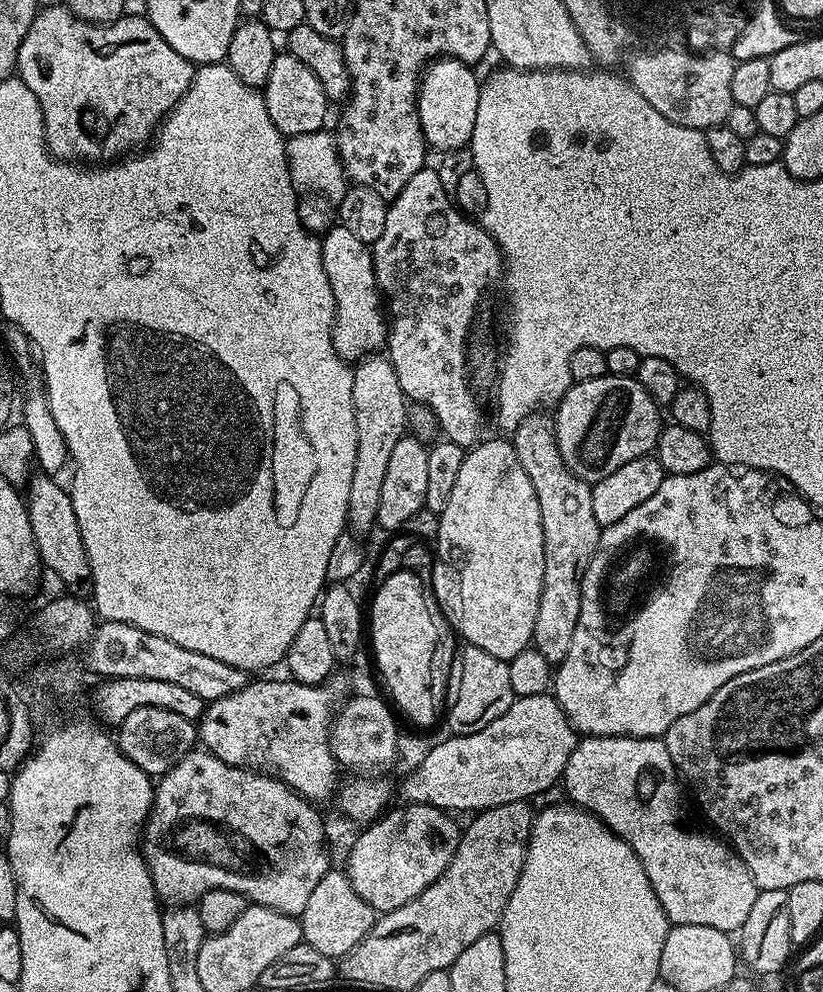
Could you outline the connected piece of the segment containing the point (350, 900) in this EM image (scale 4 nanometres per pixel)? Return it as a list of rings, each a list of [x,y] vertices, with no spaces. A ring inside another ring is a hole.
[[[330,870],[314,886],[310,893],[310,899],[306,902],[306,910],[300,913],[300,935],[303,943],[314,946],[318,954],[326,954],[333,958],[345,956],[350,950],[354,950],[370,934],[370,930],[376,925],[378,913],[350,886],[350,878],[347,871]]]

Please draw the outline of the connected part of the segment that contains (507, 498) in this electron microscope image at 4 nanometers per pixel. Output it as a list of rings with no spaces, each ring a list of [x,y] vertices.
[[[485,439],[465,451],[446,510],[439,513],[440,525],[434,548],[444,548],[444,556],[448,556],[452,564],[460,564],[460,572],[464,572],[463,639],[486,650],[486,654],[494,654],[494,658],[510,661],[514,654],[522,654],[522,650],[532,644],[544,573],[544,539],[538,494],[534,494],[534,486],[530,486],[522,462],[518,462],[511,439],[500,439],[504,440]]]

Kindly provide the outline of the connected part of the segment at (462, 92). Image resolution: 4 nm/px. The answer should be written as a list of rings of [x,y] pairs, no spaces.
[[[447,58],[433,60],[424,69],[420,77],[420,92],[416,95],[416,113],[422,126],[424,143],[429,149],[456,152],[471,145],[482,83],[481,77],[476,77],[476,71],[473,65]]]

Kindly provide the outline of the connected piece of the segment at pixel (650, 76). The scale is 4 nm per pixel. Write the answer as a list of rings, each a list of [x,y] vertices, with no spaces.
[[[722,51],[720,54],[711,54],[711,59],[704,56],[689,57],[665,53],[658,56],[647,56],[641,60],[636,60],[633,65],[633,80],[636,80],[634,90],[662,114],[662,118],[670,118],[670,122],[678,122],[678,126],[687,128],[706,129],[713,128],[719,124],[725,123],[729,118],[728,115],[734,112],[732,95],[730,94],[730,78],[734,78],[734,70],[737,61],[732,60],[731,51]]]

